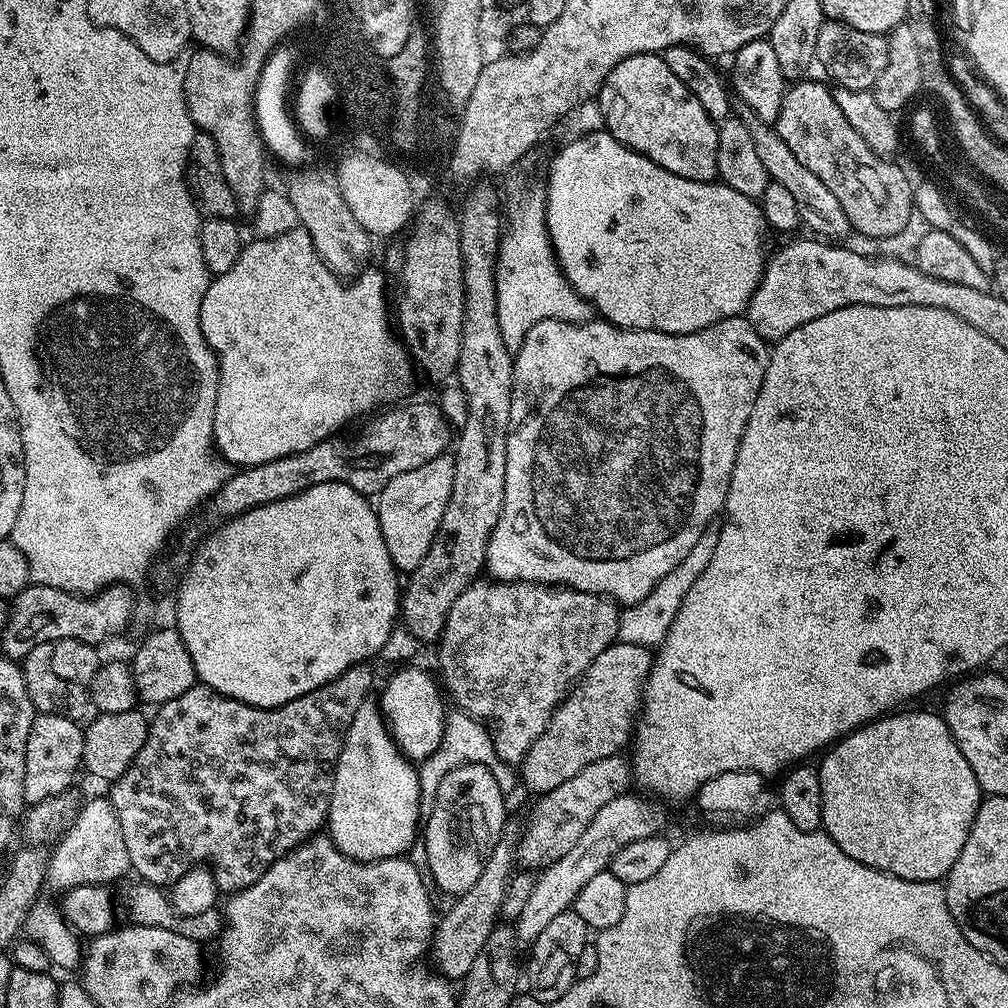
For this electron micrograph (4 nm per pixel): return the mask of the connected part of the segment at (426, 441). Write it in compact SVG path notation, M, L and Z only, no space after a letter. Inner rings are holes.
M435 403L432 404L408 404L405 408L396 408L393 412L388 412L385 416L380 416L377 420L372 420L368 425L365 426L364 429L361 430L360 433L357 434L353 440L340 440L341 438L329 438L323 440L322 442L318 442L314 446L310 446L310 450L302 450L298 454L290 454L286 458L274 458L274 462L264 462L262 464L255 464L253 468L241 467L239 470L233 471L231 475L229 475L228 480L225 482L223 486L214 493L211 498L206 501L206 509L208 508L208 516L212 520L216 520L215 522L223 522L226 520L231 520L233 516L237 516L238 514L242 514L246 510L250 510L251 508L257 508L258 506L262 506L263 504L269 504L270 502L278 502L282 498L290 498L294 494L298 494L302 490L306 490L310 486L314 486L315 484L321 484L322 482L330 482L331 480L340 480L343 484L348 484L354 490L358 490L363 494L363 496L367 496L369 498L375 497L379 494L385 486L388 485L389 480L393 480L394 478L398 478L398 474L406 474L406 470L418 470L418 466L422 466L422 462L430 462L430 458L434 458L435 456L443 456L445 455L447 446L450 444L450 436L448 440L448 428L450 429L449 421L445 420L444 415L440 412L439 407Z

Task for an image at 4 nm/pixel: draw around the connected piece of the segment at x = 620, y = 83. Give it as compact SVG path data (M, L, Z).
M639 52L636 56L618 62L618 66L614 66L604 79L604 84L598 93L599 100L600 112L604 115L603 127L618 142L622 142L630 150L650 158L650 162L662 166L662 170L666 170L670 174L678 174L678 178L707 184L713 183L717 179L717 121L712 120L710 114L706 114L706 110L702 110L698 98L694 98L694 94L690 94L690 90L686 90L686 86L682 86L681 80L670 71L670 66L666 66L663 55Z

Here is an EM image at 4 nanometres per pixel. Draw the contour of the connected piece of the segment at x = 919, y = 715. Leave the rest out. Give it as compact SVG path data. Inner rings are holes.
M896 710L891 714L885 714L867 724L862 728L857 728L856 731L848 733L839 742L831 745L823 753L824 761L818 764L818 771L820 773L820 781L822 782L822 828L827 832L829 838L836 843L846 854L850 854L850 858L854 858L858 862L862 862L871 868L877 868L879 872L889 872L891 876L898 878L906 878L907 880L934 880L937 882L943 881L947 877L948 871L954 866L954 862L958 862L958 854L962 854L962 846L966 846L966 838L970 834L970 826L976 817L976 811L980 809L980 801L982 793L978 786L978 778L974 778L974 770L970 770L970 762L966 762L966 754L962 754L962 750L958 750L958 742L954 742L954 738L950 734L950 730L946 726L943 715L932 712L904 712L908 710Z

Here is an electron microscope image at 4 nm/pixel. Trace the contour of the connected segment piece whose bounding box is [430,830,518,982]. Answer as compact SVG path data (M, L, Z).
M512 830L505 831L502 839L494 846L490 858L485 862L478 882L474 882L474 886L470 886L470 890L459 893L457 900L460 901L441 920L439 917L438 923L435 925L430 945L430 960L433 960L431 963L434 965L435 971L449 982L463 981L474 966L474 958L478 958L478 950L482 950L482 946L486 946L486 938L490 938L490 934L498 927L498 921L501 919L502 898L506 898L508 882L514 875L512 864L514 865L514 845L517 840L518 836L515 831L513 833Z

